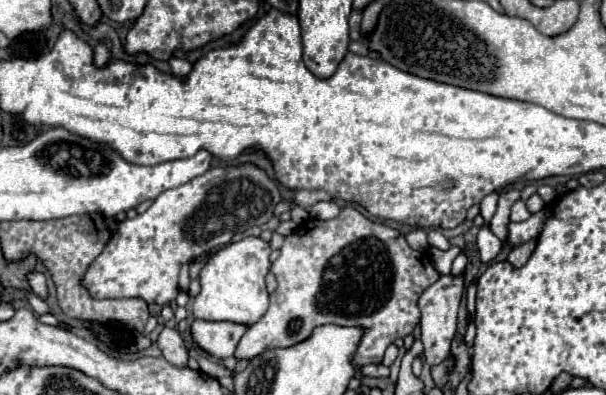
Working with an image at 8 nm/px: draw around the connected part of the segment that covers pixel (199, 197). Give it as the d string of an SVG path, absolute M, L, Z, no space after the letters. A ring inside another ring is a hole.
M254 164L214 166L214 168L210 168L206 174L196 176L194 180L190 180L190 182L186 182L186 184L182 184L182 186L164 190L164 192L154 200L154 204L152 204L146 212L138 214L134 220L128 220L128 218L122 220L122 222L118 224L118 230L112 234L110 244L108 244L108 246L102 250L102 254L90 264L90 268L88 268L88 272L86 272L84 280L82 280L82 284L86 286L86 290L90 292L92 298L144 298L148 304L152 304L152 302L154 302L154 304L160 304L160 306L170 304L172 300L176 300L176 294L178 294L178 272L180 272L180 266L182 266L182 264L186 264L186 262L190 262L192 258L198 258L198 256L202 256L202 254L206 254L206 252L210 252L210 250L214 250L214 248L220 248L220 246L228 244L228 242L232 240L232 234L244 232L246 228L250 228L250 224L254 224L254 226L266 224L266 222L274 216L274 208L276 208L276 204L278 204L280 200L282 200L282 194L280 194L278 184L276 184L272 178L268 178L268 174L266 174L262 168L258 168L258 166L254 166Z

